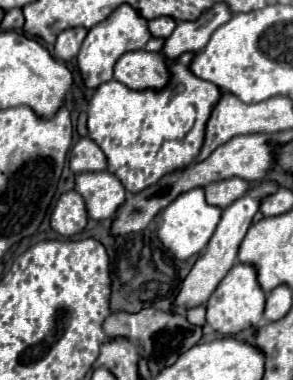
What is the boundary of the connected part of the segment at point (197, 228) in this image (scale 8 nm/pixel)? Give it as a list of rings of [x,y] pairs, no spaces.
[[[195,187],[195,189],[187,191],[187,193],[181,193],[175,201],[171,201],[161,211],[157,237],[161,239],[161,243],[173,255],[177,255],[177,259],[189,259],[191,255],[197,255],[197,253],[201,253],[207,247],[207,243],[209,243],[209,239],[211,239],[211,235],[213,235],[219,219],[221,219],[221,213],[223,211],[219,207],[209,205],[205,201],[203,189],[201,187]]]

